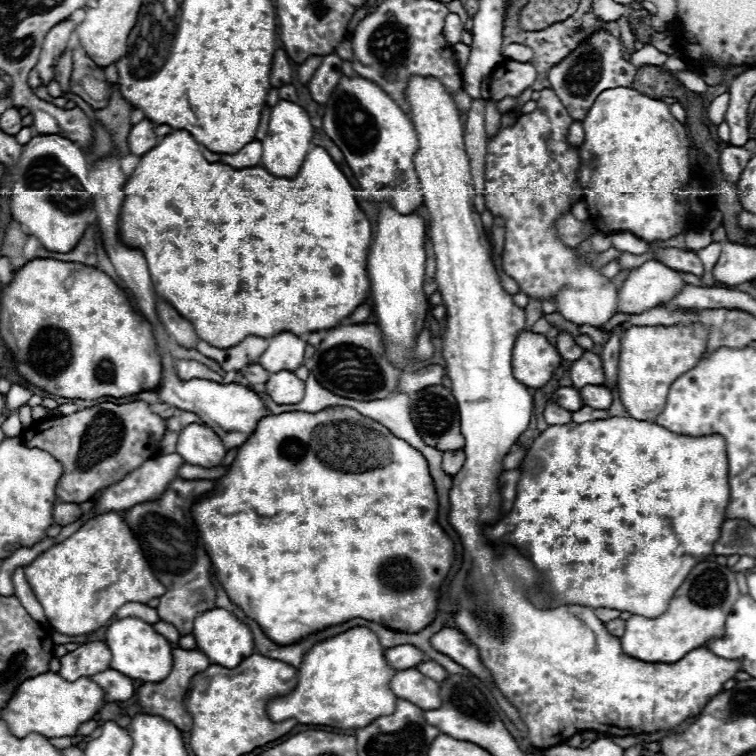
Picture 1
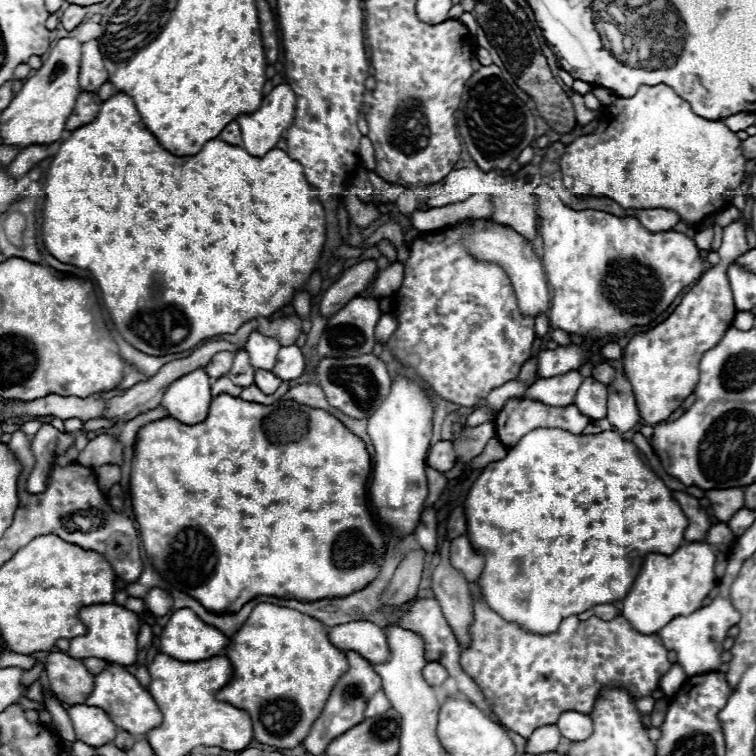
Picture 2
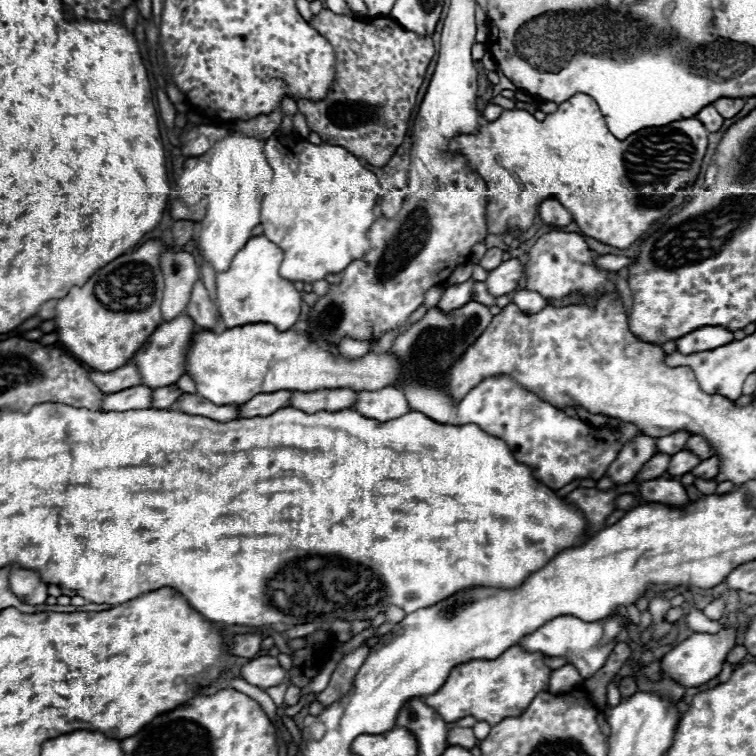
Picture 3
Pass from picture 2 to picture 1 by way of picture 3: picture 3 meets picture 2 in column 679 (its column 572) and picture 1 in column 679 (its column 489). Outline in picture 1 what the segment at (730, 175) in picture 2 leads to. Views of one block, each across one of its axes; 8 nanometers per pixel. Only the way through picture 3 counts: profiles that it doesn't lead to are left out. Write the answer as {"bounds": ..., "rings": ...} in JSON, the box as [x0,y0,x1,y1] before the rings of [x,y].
{"bounds":[578,88,690,242],"rings":[[[608,88],[598,94],[584,118],[584,144],[580,146],[582,166],[578,186],[588,202],[588,212],[600,232],[630,232],[644,242],[668,240],[682,230],[684,198],[682,188],[688,182],[690,158],[688,136],[682,124],[670,114],[668,104],[640,94],[634,88]]]}

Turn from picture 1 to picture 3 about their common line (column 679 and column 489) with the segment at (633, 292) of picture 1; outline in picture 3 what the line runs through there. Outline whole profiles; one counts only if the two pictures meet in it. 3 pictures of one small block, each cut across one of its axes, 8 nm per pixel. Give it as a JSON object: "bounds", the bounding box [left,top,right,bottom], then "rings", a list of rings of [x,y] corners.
{"bounds":[486,260,522,298],"rings":[[[506,260],[498,268],[488,272],[488,278],[486,278],[488,292],[494,298],[510,294],[518,286],[520,276],[522,276],[522,264],[518,260]]]}

